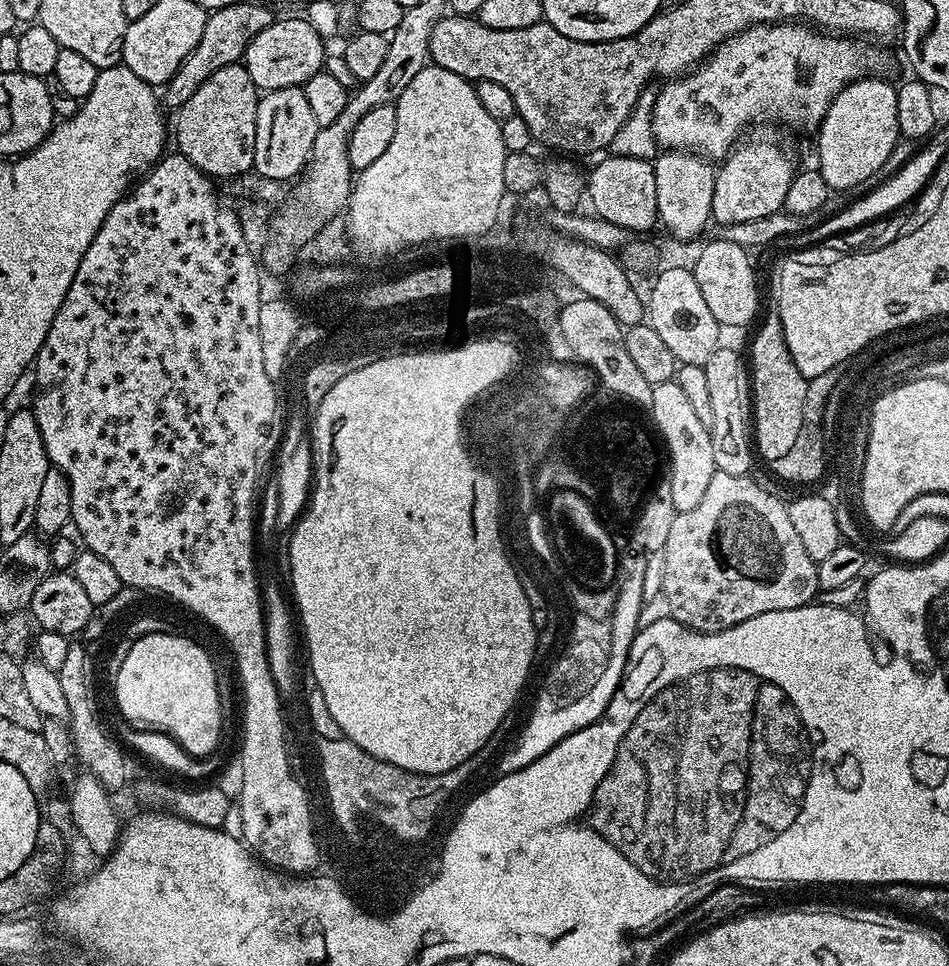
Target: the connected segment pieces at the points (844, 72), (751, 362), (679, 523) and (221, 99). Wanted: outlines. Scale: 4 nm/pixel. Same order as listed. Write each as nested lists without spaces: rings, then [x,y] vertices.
[[[803,22],[756,24],[729,40],[723,40],[707,60],[697,64],[691,72],[669,79],[665,83],[668,85],[656,92],[656,108],[652,112],[652,132],[656,143],[664,150],[687,150],[709,161],[720,162],[736,147],[749,126],[781,120],[784,124],[819,129],[830,102],[838,98],[846,85],[866,76],[884,74],[888,68],[888,52],[884,48],[887,47],[868,38],[829,34]]]
[[[769,307],[768,313],[759,321],[760,329],[752,340],[752,349],[746,352],[746,363],[750,369],[752,390],[752,414],[754,417],[754,448],[764,462],[786,454],[797,441],[802,427],[803,406],[806,401],[809,377],[794,366],[790,358],[790,346],[786,346],[786,334],[782,330],[779,308]]]
[[[716,471],[714,478],[710,478],[710,486],[707,488],[702,502],[698,502],[698,506],[694,506],[694,510],[675,513],[670,525],[670,534],[666,537],[662,558],[664,558],[662,591],[666,594],[666,599],[670,601],[670,617],[682,626],[692,628],[696,632],[721,632],[727,628],[738,626],[758,614],[766,614],[774,610],[794,610],[798,606],[806,606],[817,599],[820,588],[816,573],[817,561],[812,560],[810,554],[806,554],[805,548],[802,547],[802,542],[798,538],[797,532],[794,531],[794,525],[790,523],[787,503],[779,496],[766,494],[761,487],[754,484],[749,475],[739,476]]]
[[[243,63],[214,70],[198,90],[175,113],[176,144],[179,155],[187,158],[209,178],[243,177],[253,171],[254,134],[261,93],[254,86]]]

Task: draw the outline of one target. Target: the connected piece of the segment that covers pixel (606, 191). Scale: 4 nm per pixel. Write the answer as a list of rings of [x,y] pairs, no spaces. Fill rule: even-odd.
[[[605,155],[600,165],[587,173],[586,196],[592,199],[591,211],[601,216],[614,226],[622,226],[630,234],[646,234],[652,227],[657,227],[656,187],[652,164],[638,158]]]

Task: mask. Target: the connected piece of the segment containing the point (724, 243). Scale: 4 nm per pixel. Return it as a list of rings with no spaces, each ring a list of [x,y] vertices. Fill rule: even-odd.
[[[723,238],[709,239],[694,268],[696,281],[706,303],[710,305],[714,318],[725,329],[744,328],[752,319],[757,319],[756,307],[760,304],[760,296],[756,293],[756,272],[752,269],[752,260],[748,256],[751,256],[749,249],[734,242]]]

